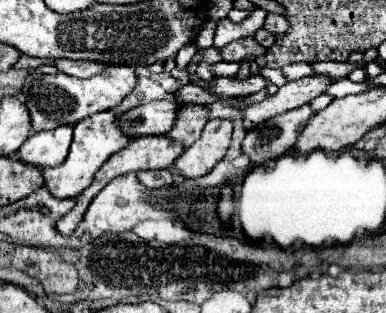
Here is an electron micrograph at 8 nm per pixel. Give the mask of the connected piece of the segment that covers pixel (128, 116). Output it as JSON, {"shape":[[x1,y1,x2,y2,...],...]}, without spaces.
{"shape":[[155,100,149,104,139,104,117,116,121,132,129,138,139,136,161,136,169,132,177,116,173,100]]}

